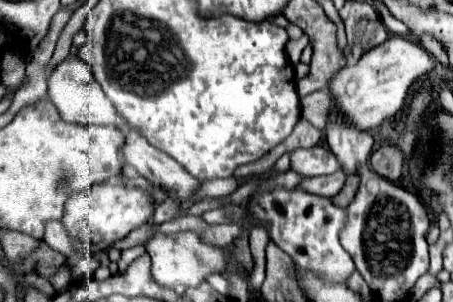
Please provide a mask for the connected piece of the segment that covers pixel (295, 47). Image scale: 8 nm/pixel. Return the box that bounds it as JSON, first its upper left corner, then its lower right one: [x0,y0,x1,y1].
[286,34,308,62]

